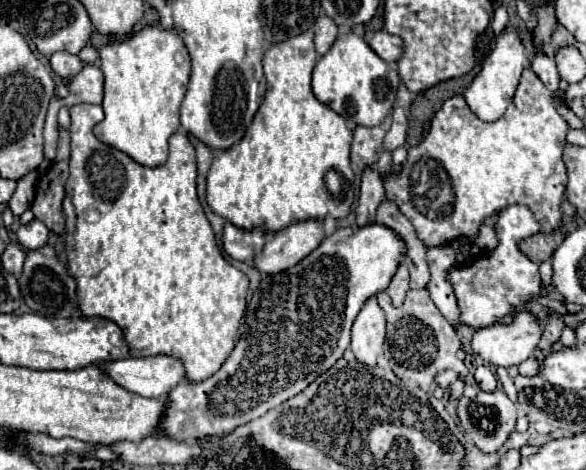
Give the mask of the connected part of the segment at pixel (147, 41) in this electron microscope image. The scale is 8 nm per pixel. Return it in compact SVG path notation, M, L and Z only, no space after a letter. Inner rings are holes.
M153 25L129 39L105 45L99 59L105 75L105 119L93 127L95 137L127 153L139 165L163 165L167 161L167 139L179 131L179 107L191 73L191 59L183 41L175 31Z

